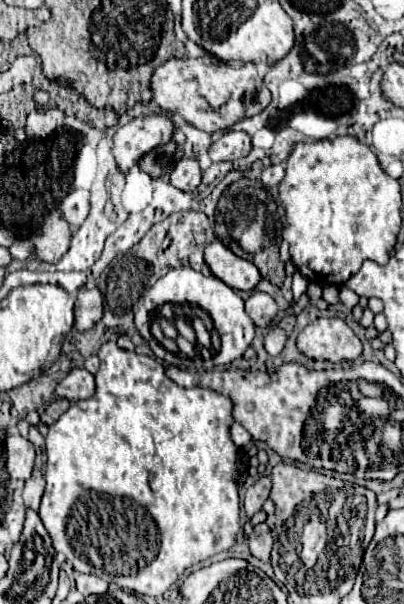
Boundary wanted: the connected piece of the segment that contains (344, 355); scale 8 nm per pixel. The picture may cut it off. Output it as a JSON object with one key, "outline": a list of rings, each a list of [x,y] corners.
{"outline":[[[337,317],[309,323],[299,333],[297,347],[311,359],[327,359],[331,363],[353,361],[363,351],[363,345],[353,329]]]}

